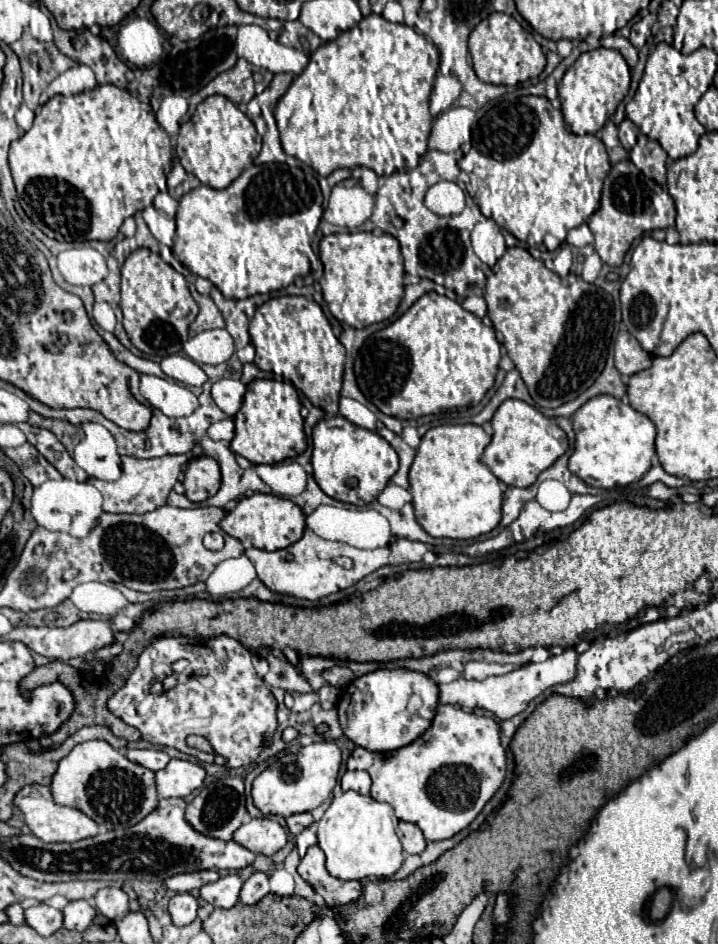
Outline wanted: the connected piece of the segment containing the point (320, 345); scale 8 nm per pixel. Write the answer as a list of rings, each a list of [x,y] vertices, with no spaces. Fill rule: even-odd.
[[[278,296],[256,308],[250,322],[250,338],[256,350],[254,364],[280,378],[286,378],[314,406],[338,414],[338,400],[344,374],[346,348],[334,336],[322,308],[308,296]],[[282,356],[282,360],[280,360]]]

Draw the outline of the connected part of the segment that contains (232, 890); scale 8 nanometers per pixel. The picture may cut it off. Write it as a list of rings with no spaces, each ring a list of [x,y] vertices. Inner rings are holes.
[[[226,874],[216,882],[204,884],[200,888],[200,898],[210,902],[216,908],[232,908],[238,902],[238,894],[242,888],[242,880],[238,874]]]

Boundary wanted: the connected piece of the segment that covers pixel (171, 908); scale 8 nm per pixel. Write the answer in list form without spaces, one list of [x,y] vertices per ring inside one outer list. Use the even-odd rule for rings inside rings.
[[[188,892],[176,894],[168,904],[168,912],[172,916],[174,926],[190,924],[196,918],[196,910],[198,910],[198,900]]]

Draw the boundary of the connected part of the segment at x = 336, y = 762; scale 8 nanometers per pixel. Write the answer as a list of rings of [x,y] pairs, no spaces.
[[[332,740],[302,746],[296,754],[286,754],[278,758],[254,778],[252,782],[254,806],[264,816],[278,814],[278,816],[288,818],[292,814],[310,812],[332,796],[332,790],[338,782],[340,764],[342,764],[342,752]]]

